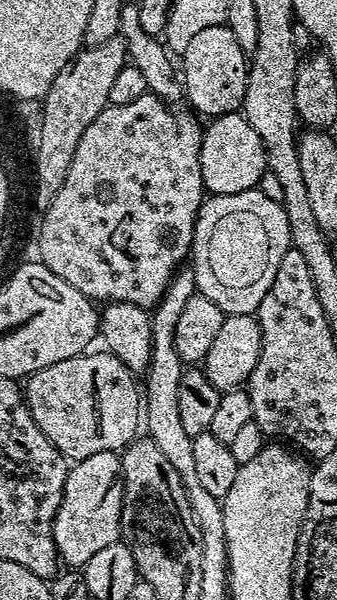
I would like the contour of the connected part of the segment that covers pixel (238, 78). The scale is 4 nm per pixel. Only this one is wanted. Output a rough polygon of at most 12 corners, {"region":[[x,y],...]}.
{"region":[[227,24],[182,54],[183,95],[215,118],[243,105],[250,60]]}

